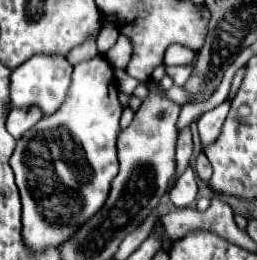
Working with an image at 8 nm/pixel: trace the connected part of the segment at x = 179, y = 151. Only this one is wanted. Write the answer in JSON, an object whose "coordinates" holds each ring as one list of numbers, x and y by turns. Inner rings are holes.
{"coordinates":[[184,128,176,142,176,178,180,178,188,168,190,154,192,154,192,134,190,128]]}

